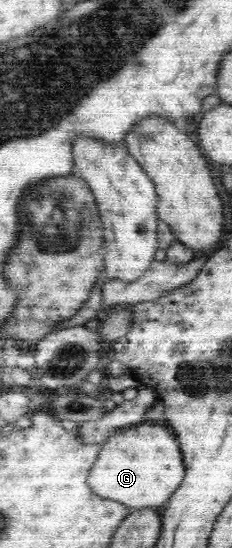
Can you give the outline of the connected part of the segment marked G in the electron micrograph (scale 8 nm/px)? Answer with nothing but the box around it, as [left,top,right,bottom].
[87,422,186,510]

